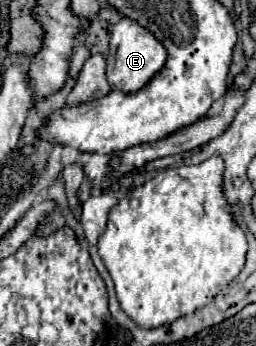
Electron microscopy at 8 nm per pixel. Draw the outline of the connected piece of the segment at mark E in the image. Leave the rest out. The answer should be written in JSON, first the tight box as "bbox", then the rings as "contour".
{"bbox":[108,17,168,93],"contour":[[[124,17],[112,31],[110,57],[114,57],[114,71],[108,67],[110,85],[114,89],[134,93],[134,91],[142,89],[164,67],[164,63],[168,59],[168,51],[146,27],[140,27],[140,23],[136,23],[134,19]]]}

